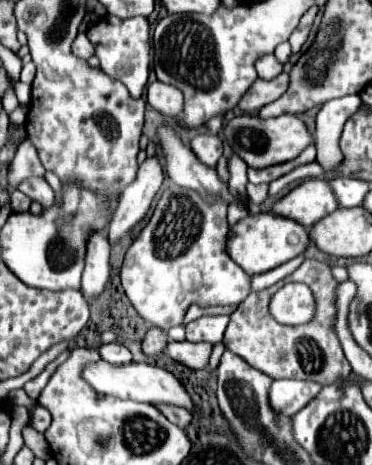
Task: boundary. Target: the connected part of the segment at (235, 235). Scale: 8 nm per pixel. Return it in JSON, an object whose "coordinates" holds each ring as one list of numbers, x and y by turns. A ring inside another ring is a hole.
{"coordinates":[[265,212,265,214,249,214,247,218,243,218,243,222,239,222,239,226,231,226,227,250,233,262,237,262,249,276,255,276,273,270,295,256,301,256,309,244,311,236,303,224,285,216]]}

